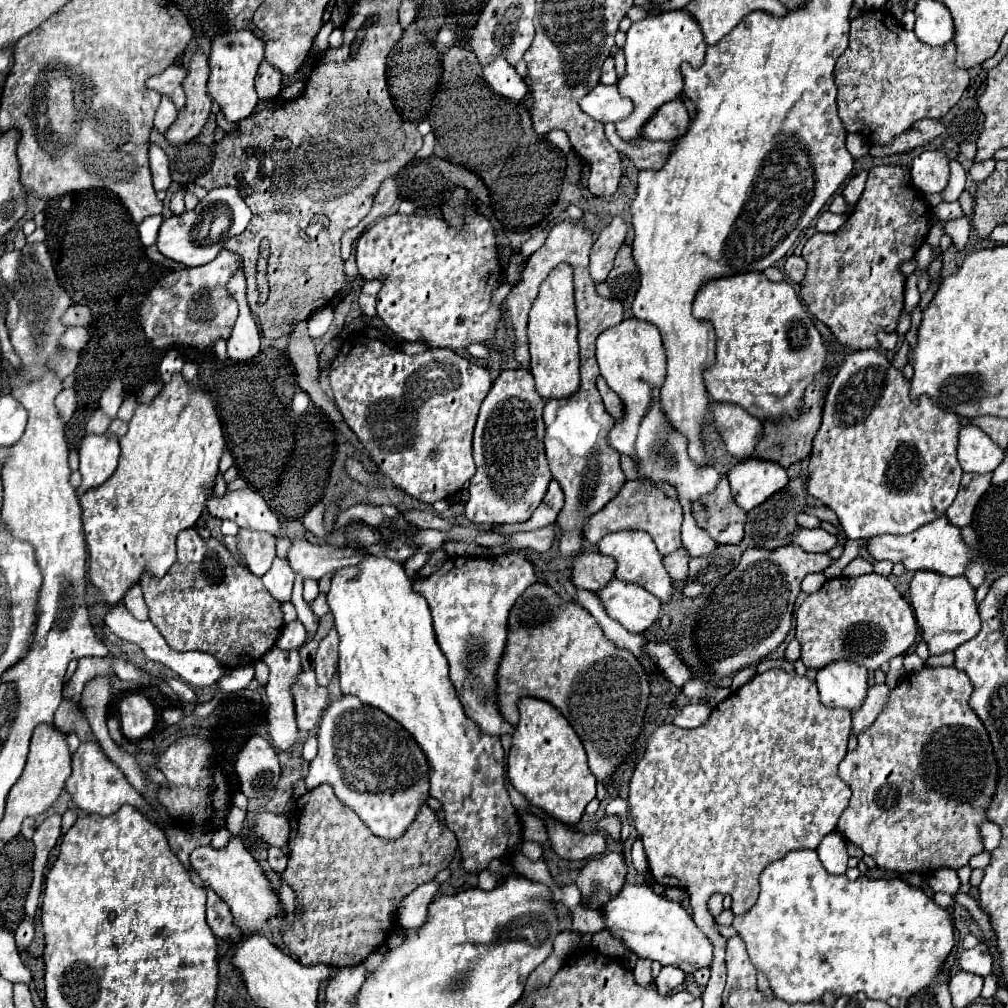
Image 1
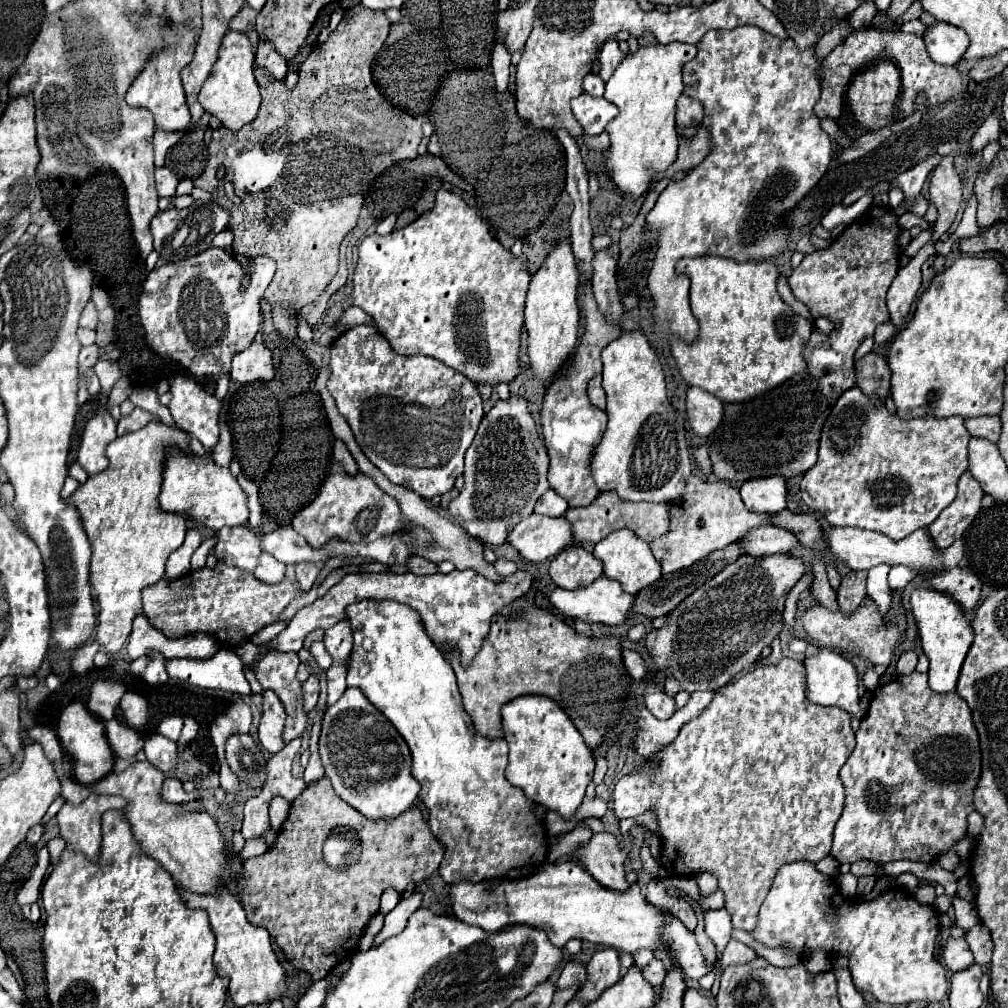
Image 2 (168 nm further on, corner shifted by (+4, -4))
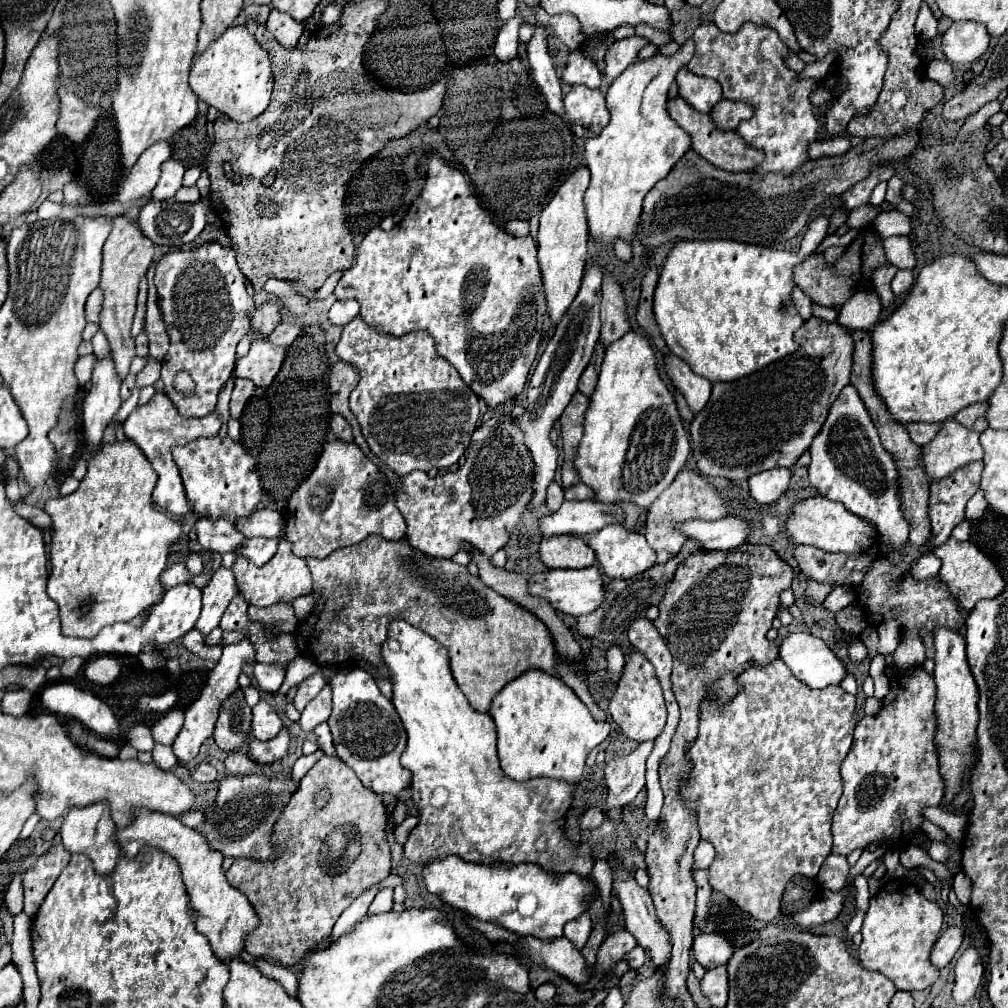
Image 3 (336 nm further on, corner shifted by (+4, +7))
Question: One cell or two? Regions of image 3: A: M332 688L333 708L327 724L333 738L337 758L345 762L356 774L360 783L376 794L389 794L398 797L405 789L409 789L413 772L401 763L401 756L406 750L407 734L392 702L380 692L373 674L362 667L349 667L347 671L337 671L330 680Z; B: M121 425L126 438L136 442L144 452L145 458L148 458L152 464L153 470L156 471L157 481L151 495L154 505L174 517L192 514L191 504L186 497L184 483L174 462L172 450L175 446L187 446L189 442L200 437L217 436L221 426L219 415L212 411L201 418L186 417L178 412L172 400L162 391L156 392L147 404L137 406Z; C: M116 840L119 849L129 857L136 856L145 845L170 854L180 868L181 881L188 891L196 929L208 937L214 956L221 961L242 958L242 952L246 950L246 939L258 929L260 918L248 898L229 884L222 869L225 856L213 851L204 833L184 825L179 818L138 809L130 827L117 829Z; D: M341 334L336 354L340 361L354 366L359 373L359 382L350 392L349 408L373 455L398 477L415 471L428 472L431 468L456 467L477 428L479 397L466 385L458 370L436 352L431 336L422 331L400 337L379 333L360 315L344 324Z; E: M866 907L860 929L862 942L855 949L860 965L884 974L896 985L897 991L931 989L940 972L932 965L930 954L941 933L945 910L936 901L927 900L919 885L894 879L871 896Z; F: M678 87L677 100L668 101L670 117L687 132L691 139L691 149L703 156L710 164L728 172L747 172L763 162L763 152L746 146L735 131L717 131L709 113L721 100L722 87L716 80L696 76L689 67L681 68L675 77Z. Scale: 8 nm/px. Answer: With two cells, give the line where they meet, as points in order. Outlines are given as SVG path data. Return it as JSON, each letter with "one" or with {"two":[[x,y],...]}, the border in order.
{"A":"one","B":"one","C":"one","D":"one","E":"one","F":{"two":[[678,97],[699,112],[708,114]]}}

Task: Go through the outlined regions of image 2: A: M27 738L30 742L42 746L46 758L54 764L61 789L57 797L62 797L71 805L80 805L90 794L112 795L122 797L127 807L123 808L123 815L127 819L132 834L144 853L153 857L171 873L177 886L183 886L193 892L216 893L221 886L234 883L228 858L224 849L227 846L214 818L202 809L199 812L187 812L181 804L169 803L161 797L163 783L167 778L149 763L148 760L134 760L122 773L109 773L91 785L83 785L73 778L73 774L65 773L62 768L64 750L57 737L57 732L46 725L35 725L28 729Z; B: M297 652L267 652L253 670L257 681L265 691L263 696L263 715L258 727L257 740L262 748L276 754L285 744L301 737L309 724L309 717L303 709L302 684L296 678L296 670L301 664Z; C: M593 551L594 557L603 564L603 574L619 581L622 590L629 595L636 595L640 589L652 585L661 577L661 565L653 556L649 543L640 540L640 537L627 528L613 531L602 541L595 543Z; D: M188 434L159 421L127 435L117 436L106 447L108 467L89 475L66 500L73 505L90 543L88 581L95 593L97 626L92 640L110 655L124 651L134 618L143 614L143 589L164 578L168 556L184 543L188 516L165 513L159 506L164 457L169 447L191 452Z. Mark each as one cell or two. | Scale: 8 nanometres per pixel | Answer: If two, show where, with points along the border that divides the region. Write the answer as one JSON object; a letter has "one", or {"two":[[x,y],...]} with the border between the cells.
{"A":"one","B":{"two":[[265,690],[269,688],[279,698],[284,709],[284,724],[281,732],[284,744]]},"C":"one","D":"one"}

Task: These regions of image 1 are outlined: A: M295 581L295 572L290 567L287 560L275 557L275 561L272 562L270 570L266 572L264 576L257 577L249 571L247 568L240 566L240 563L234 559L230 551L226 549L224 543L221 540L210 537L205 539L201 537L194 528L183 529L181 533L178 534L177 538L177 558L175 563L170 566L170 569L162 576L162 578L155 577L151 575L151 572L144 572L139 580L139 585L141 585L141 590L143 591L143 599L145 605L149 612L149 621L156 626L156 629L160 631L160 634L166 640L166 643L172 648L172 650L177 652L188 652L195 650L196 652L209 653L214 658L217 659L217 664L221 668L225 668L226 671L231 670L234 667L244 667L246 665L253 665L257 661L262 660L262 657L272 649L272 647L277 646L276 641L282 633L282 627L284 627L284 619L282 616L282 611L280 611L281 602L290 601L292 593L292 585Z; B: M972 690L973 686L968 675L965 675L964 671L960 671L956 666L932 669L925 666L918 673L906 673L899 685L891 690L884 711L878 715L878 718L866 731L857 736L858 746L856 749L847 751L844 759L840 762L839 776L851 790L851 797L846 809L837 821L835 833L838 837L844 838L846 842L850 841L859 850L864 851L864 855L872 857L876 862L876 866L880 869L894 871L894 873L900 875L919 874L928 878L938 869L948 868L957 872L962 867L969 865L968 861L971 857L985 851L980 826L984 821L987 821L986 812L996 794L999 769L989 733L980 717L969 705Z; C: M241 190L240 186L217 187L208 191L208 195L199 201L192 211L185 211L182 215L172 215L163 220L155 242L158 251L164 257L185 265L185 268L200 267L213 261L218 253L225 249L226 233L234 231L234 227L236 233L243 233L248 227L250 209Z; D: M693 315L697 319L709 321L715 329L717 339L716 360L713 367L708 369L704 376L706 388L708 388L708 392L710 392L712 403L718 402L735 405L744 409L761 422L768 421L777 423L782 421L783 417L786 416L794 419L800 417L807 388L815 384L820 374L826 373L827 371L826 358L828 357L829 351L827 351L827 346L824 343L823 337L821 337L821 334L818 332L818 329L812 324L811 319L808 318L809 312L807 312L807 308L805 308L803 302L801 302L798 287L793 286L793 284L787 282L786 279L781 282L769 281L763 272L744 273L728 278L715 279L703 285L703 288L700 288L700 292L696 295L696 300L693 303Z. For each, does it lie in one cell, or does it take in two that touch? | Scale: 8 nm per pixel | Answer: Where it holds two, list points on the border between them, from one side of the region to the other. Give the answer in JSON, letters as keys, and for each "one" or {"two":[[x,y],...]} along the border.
{"A":{"two":[[261,578],[263,586],[280,602]]},"B":"one","C":"one","D":"one"}

